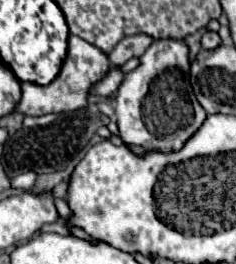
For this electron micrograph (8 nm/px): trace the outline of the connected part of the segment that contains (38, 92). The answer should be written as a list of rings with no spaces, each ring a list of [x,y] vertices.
[[[71,35],[69,37],[69,47],[67,47],[67,57],[65,63],[61,67],[61,73],[57,75],[57,79],[51,85],[33,85],[33,83],[23,83],[21,85],[21,101],[17,105],[17,111],[21,115],[29,115],[29,117],[41,117],[41,115],[49,115],[49,113],[67,113],[67,111],[79,111],[79,109],[87,109],[89,107],[89,95],[91,95],[91,87],[101,83],[103,77],[109,71],[109,57],[93,47],[91,43],[83,41],[81,37]]]

